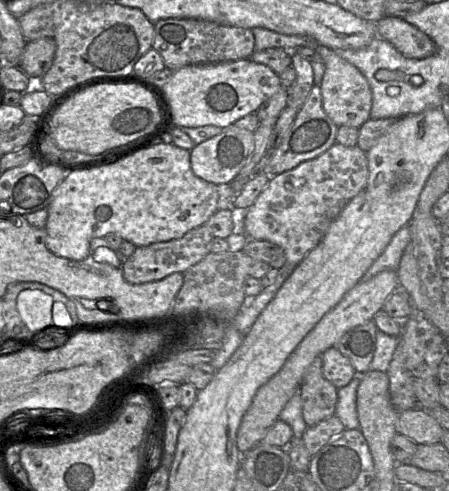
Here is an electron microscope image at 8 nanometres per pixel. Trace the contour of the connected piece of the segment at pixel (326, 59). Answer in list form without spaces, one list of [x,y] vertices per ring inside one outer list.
[[[318,45],[316,53],[325,64],[325,73],[320,86],[324,111],[338,127],[360,128],[370,119],[372,108],[372,91],[366,77],[357,67],[328,47]]]

